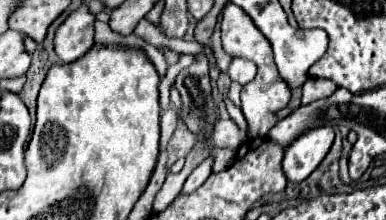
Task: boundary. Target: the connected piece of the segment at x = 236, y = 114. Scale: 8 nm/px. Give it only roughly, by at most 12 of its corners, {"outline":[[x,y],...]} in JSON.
{"outline":[[224,96],[226,108],[230,118],[244,130],[246,128],[246,118],[238,106],[228,102],[228,98]]}

